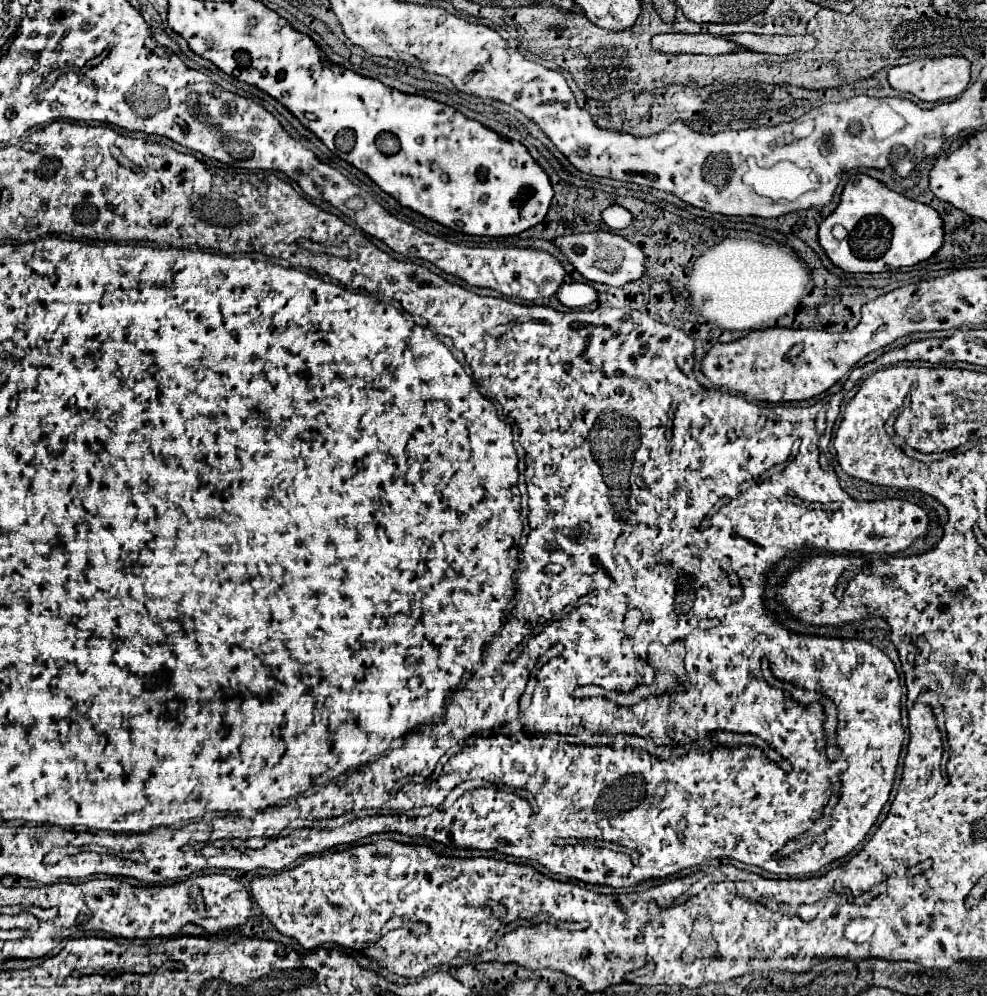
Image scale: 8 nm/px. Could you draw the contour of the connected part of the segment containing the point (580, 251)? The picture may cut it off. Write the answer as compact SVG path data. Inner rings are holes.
M590 232L590 234L568 234L554 240L574 268L592 282L604 282L610 286L624 286L626 282L638 280L644 272L644 254L638 246L630 244L614 232Z

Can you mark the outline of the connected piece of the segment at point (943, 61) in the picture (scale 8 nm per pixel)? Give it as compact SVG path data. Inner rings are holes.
M942 56L942 58L924 58L920 62L910 62L904 66L894 66L888 72L888 82L892 88L900 92L910 92L920 100L928 102L952 100L954 96L960 96L970 82L970 60L964 56Z

